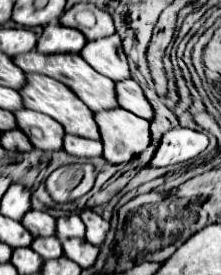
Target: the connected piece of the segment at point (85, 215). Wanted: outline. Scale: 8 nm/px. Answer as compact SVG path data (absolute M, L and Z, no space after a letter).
M84 209L84 211L80 211L78 213L80 215L80 219L84 221L84 225L86 225L86 235L84 235L84 239L88 241L88 243L92 243L92 245L100 245L102 241L104 241L104 237L106 237L106 231L108 231L108 221L104 221L98 213L94 213L94 211L90 211L90 209Z

